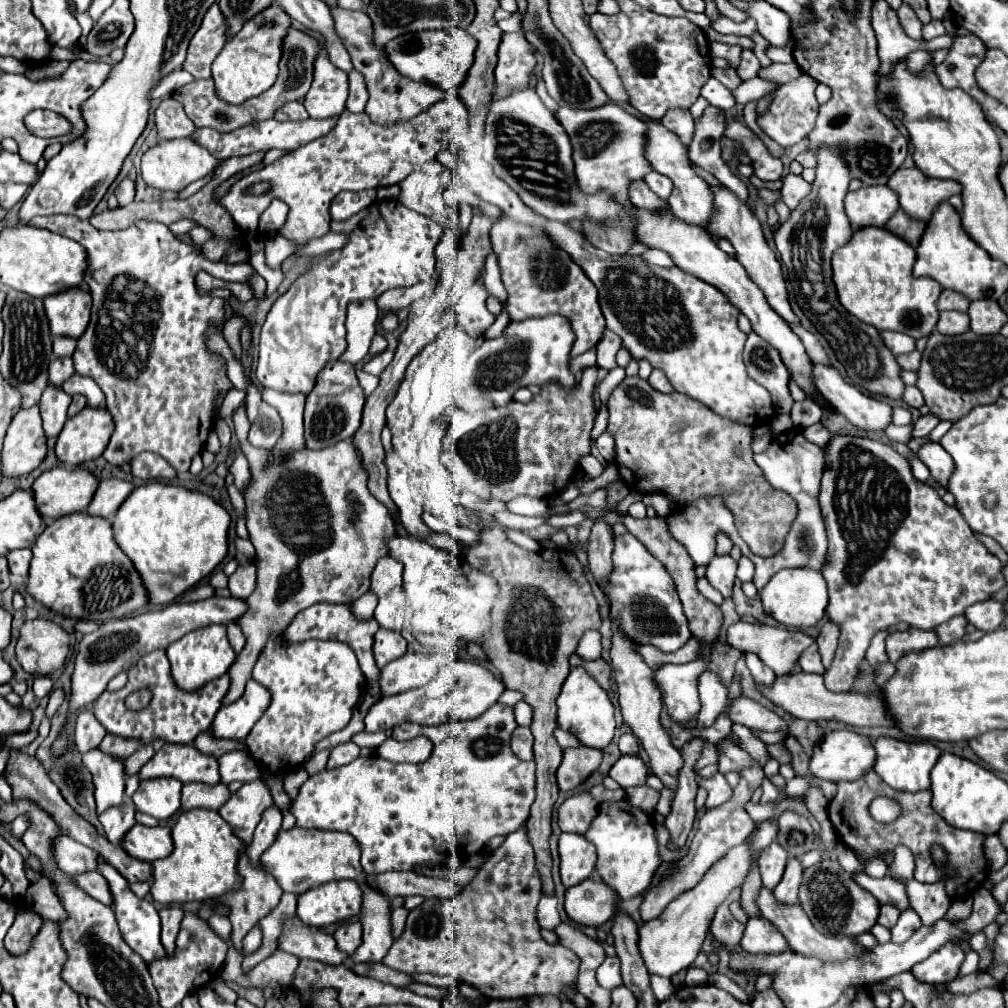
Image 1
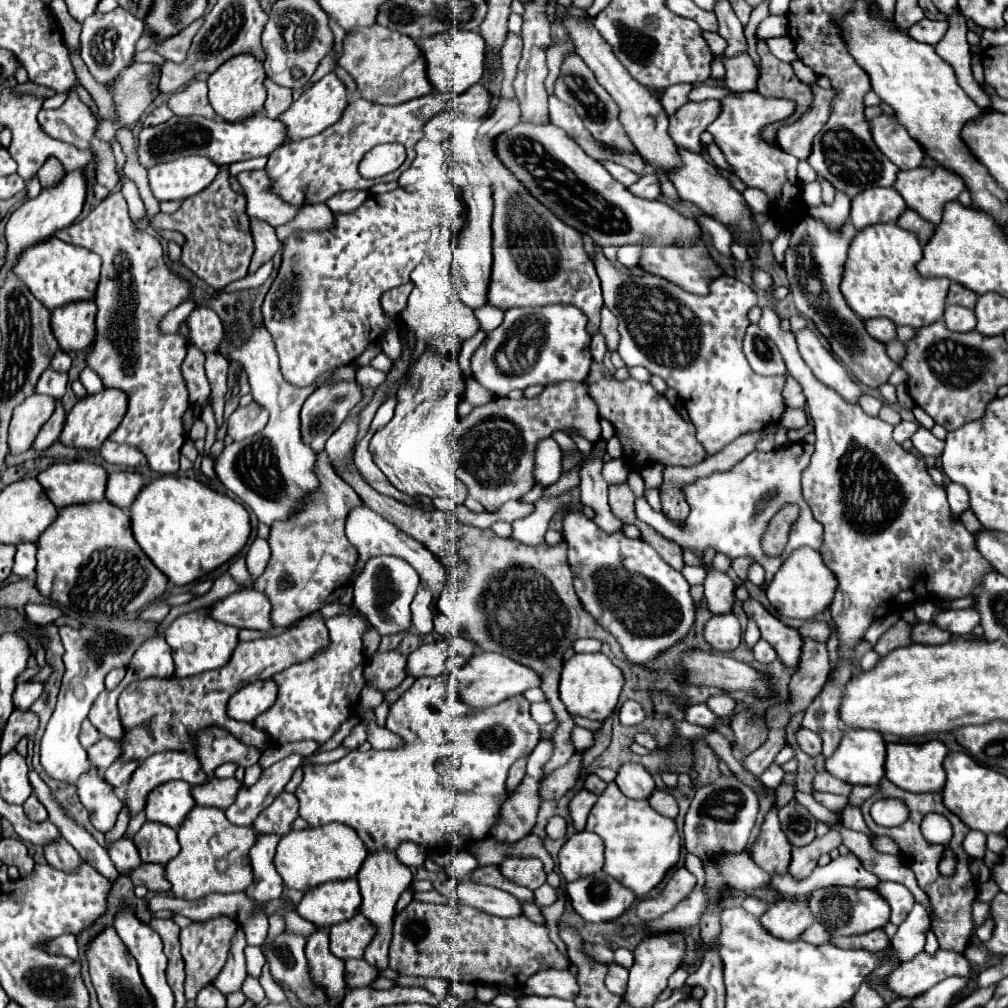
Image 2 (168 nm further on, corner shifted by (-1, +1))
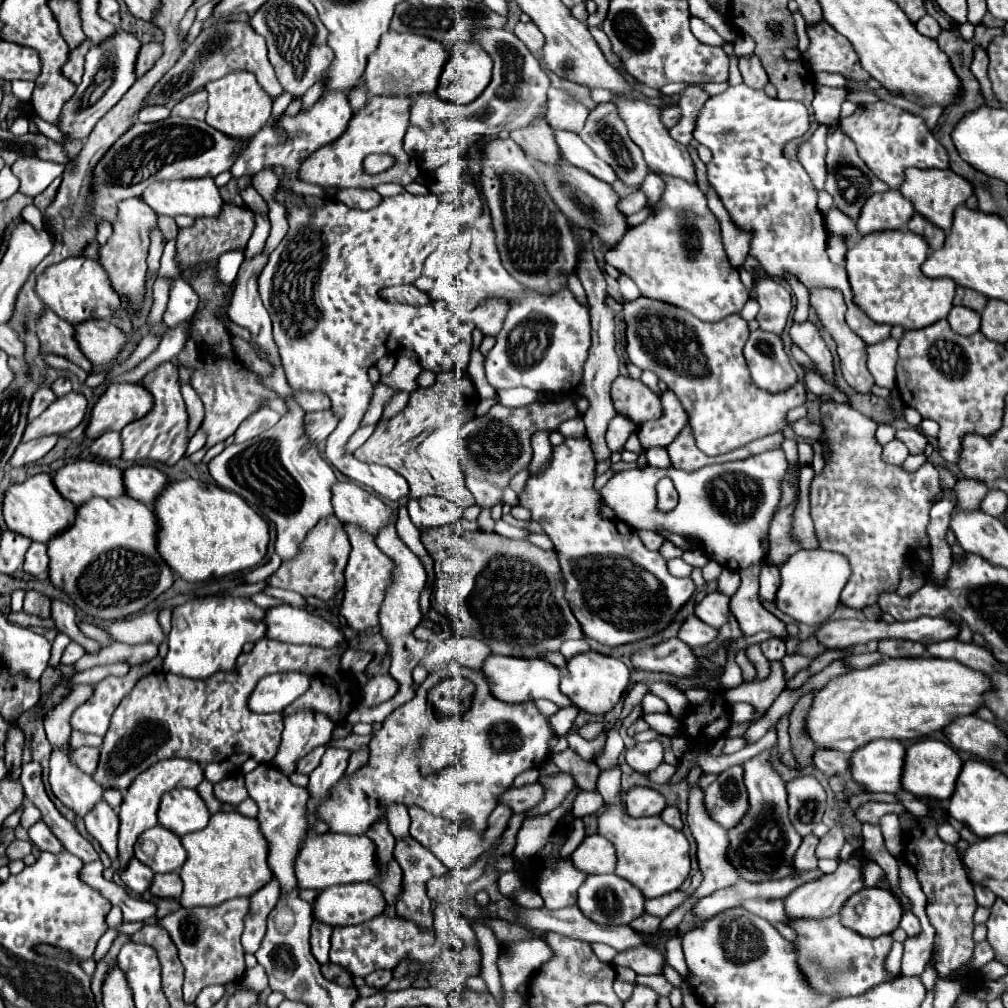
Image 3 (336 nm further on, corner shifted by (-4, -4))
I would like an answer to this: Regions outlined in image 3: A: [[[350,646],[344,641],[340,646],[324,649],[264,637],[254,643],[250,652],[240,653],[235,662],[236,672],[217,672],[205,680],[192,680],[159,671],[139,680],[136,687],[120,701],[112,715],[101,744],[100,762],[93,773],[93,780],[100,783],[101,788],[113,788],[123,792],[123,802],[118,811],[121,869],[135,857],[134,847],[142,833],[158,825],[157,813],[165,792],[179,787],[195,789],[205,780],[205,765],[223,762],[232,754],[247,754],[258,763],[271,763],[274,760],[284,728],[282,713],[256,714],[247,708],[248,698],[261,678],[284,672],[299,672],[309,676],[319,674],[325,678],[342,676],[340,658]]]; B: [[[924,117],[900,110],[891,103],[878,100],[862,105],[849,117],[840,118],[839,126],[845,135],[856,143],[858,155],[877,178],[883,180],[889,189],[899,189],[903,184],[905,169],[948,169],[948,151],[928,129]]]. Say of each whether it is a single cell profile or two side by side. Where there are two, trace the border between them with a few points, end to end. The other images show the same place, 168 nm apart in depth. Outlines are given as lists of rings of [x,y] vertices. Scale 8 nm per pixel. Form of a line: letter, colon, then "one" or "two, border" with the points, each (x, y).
A: two, border (203, 768), (192, 759), (183, 757), (160, 759), (144, 769), (124, 793)
B: one

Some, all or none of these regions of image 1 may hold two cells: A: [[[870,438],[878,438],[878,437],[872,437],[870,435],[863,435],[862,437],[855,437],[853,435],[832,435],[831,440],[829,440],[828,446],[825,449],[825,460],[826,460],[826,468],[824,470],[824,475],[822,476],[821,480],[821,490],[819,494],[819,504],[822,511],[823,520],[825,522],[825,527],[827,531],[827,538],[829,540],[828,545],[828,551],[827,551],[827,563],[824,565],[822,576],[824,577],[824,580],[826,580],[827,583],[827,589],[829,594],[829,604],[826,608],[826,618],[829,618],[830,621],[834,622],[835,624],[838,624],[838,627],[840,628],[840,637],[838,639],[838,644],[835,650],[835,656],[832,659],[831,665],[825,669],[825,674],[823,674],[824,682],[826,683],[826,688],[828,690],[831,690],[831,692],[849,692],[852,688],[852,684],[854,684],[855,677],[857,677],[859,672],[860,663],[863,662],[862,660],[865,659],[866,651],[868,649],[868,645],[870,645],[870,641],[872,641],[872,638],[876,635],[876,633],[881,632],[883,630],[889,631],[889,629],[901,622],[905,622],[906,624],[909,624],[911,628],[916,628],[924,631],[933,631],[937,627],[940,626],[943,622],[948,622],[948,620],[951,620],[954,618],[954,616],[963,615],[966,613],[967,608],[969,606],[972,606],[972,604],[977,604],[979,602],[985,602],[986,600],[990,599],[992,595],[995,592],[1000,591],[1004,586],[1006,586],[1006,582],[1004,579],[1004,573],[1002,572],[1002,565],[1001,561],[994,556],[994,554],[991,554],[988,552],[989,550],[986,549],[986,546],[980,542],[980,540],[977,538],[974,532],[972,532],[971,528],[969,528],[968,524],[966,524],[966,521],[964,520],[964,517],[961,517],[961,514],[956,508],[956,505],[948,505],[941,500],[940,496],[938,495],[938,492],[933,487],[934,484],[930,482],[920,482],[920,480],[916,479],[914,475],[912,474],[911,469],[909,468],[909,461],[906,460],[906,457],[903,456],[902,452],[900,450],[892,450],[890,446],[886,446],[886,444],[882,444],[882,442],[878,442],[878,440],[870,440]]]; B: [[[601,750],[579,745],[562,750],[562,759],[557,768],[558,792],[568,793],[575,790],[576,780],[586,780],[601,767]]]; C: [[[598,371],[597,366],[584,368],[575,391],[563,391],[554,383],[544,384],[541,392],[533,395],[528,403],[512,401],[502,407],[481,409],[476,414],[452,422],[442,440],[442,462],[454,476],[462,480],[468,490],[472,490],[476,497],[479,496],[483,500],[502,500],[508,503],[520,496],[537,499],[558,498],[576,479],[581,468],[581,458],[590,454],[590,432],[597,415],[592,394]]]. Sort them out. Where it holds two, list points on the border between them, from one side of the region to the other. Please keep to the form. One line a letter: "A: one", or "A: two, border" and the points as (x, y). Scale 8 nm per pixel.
A: one
B: one
C: one

